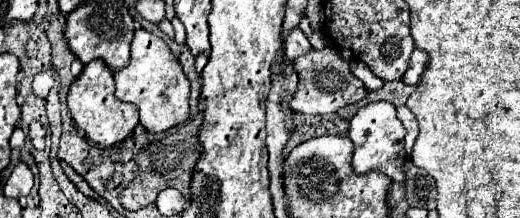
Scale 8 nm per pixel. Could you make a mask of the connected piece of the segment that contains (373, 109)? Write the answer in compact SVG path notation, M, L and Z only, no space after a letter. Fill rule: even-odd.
M373 102L363 108L351 118L349 124L349 138L355 146L353 152L353 170L359 174L377 170L381 174L387 174L393 182L405 184L405 174L403 174L403 164L407 160L407 152L403 148L403 138L405 138L405 126L399 122L395 116L395 106L389 102Z

